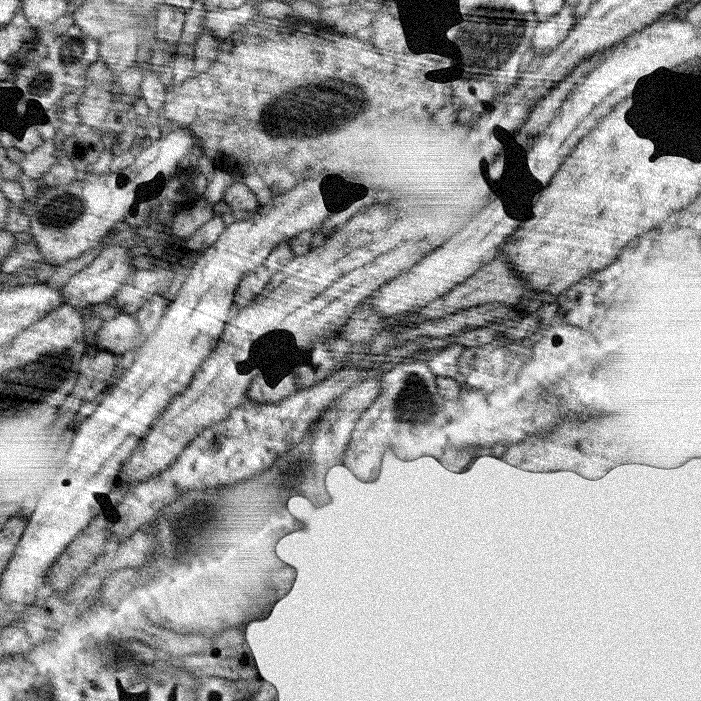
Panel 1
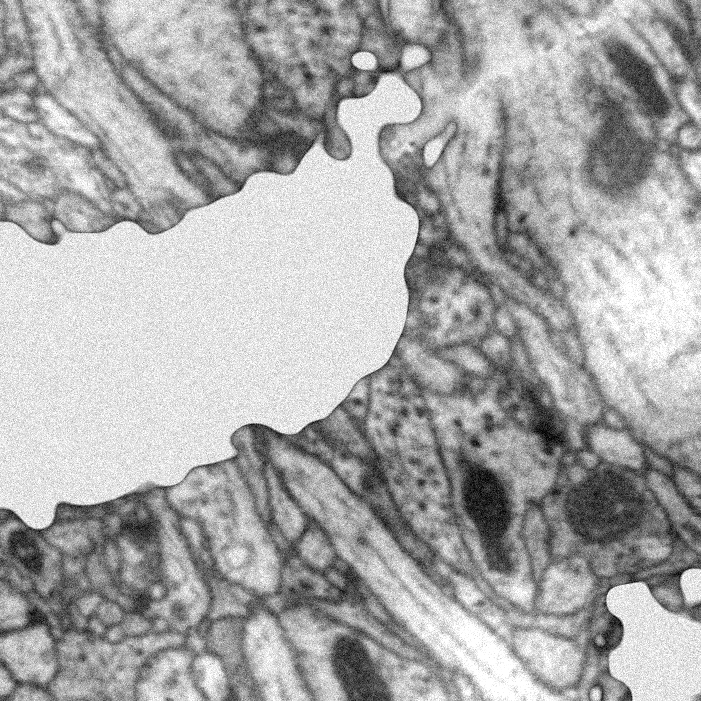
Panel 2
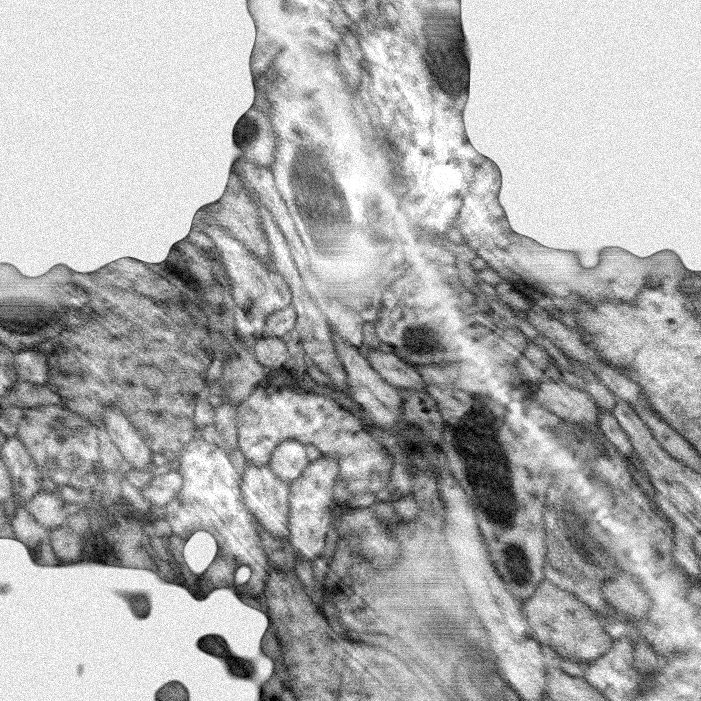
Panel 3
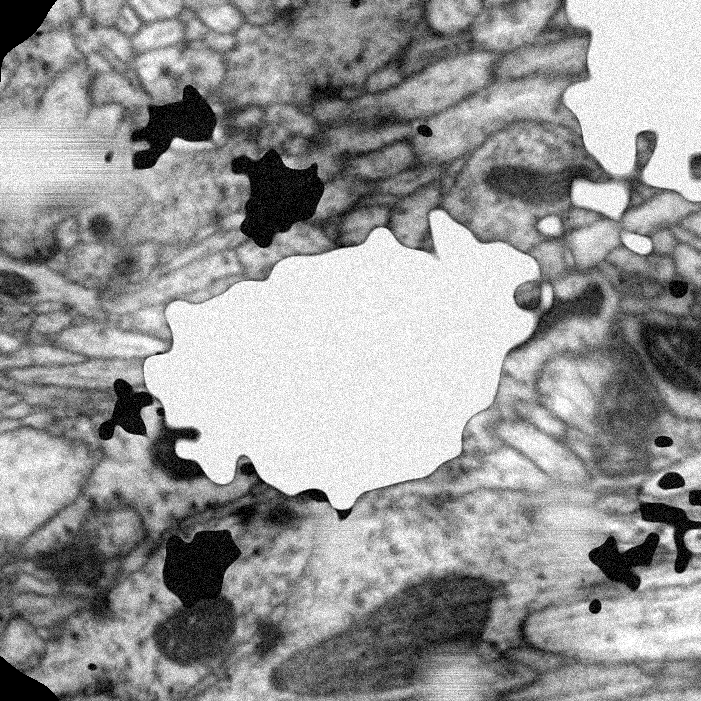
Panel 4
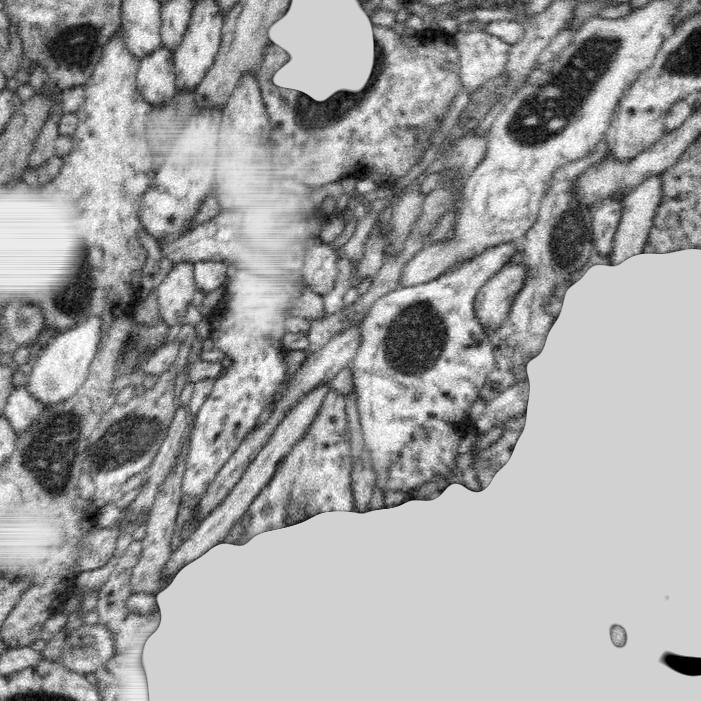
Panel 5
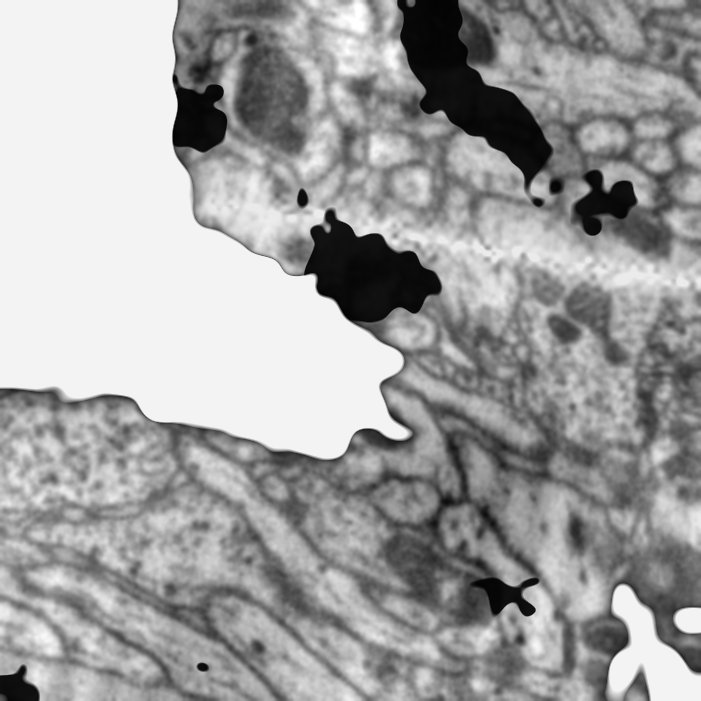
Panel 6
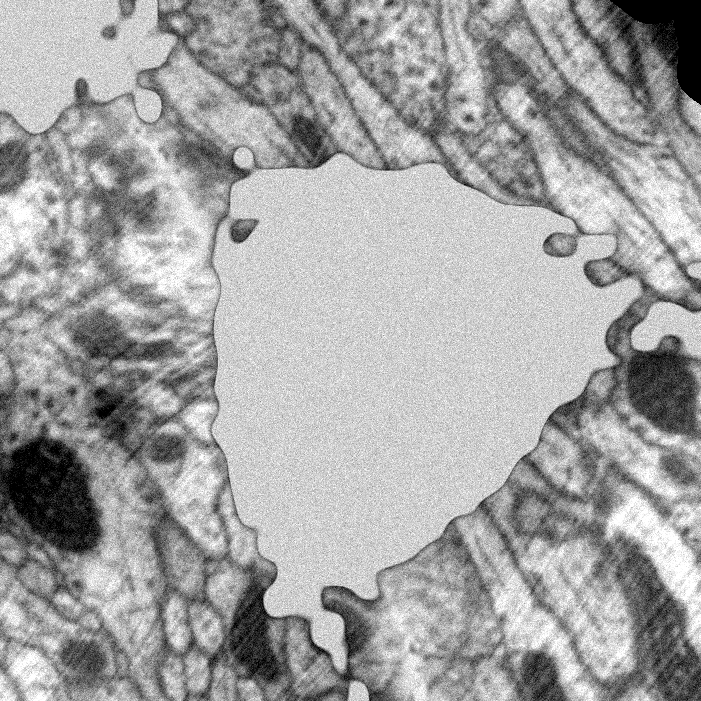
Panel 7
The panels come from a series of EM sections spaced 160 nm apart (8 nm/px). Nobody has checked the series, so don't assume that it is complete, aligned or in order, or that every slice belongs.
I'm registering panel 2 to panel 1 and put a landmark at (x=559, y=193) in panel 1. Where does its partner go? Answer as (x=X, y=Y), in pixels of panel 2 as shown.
(x=191, y=104)

